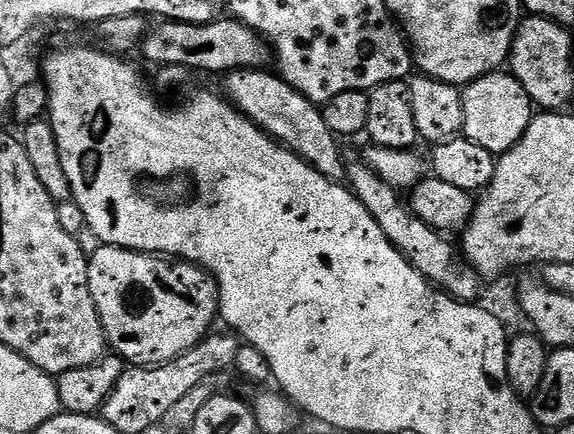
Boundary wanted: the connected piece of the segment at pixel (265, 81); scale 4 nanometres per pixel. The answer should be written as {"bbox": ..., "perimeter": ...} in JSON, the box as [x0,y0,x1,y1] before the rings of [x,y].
{"bbox":[224,67,346,182],"perimeter":[[[261,67],[232,70],[224,78],[226,96],[242,114],[251,118],[265,133],[280,141],[297,157],[315,166],[324,177],[346,182],[346,162],[339,155],[338,138],[323,119],[320,106],[295,91],[278,74],[269,71]]]}

